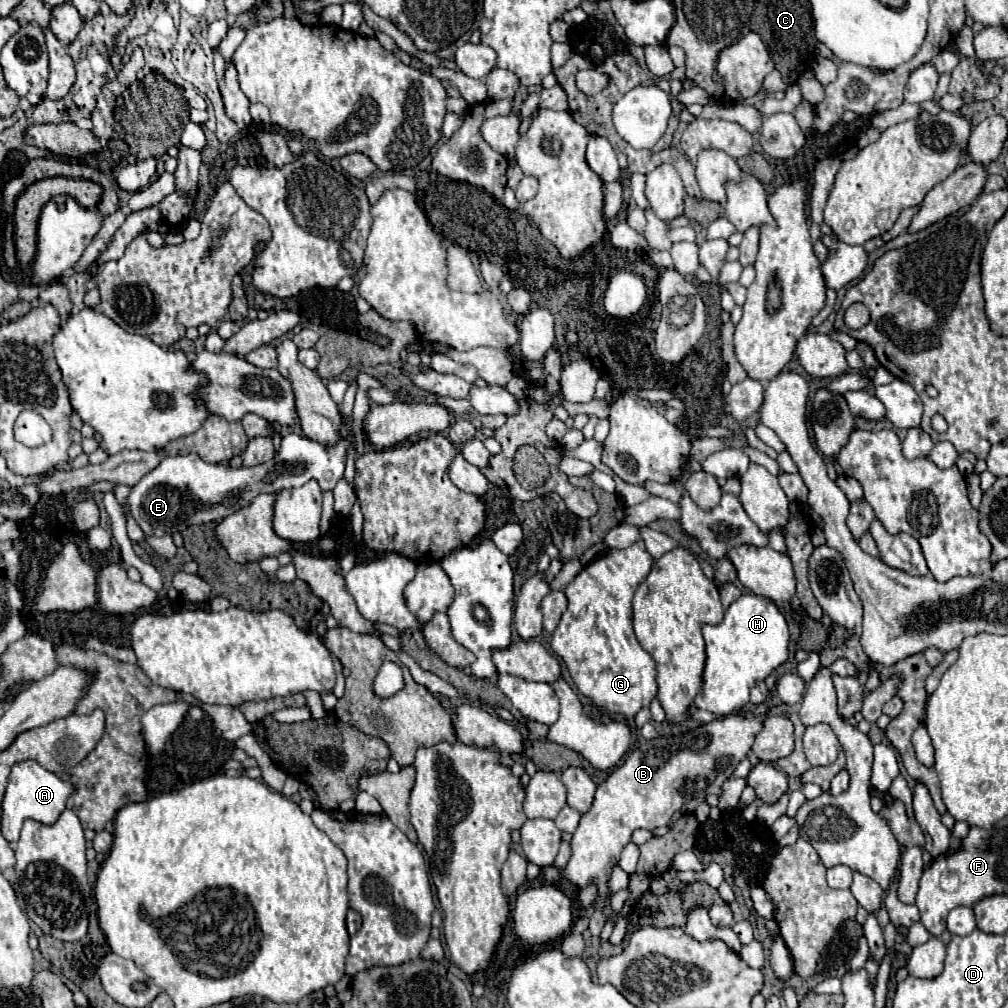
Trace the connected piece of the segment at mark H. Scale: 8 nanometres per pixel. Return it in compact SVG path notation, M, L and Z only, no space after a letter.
M742 594L730 604L724 620L716 626L704 626L702 634L706 640L706 664L702 690L692 706L716 716L740 710L750 698L750 688L788 660L788 624L776 604L764 596Z

